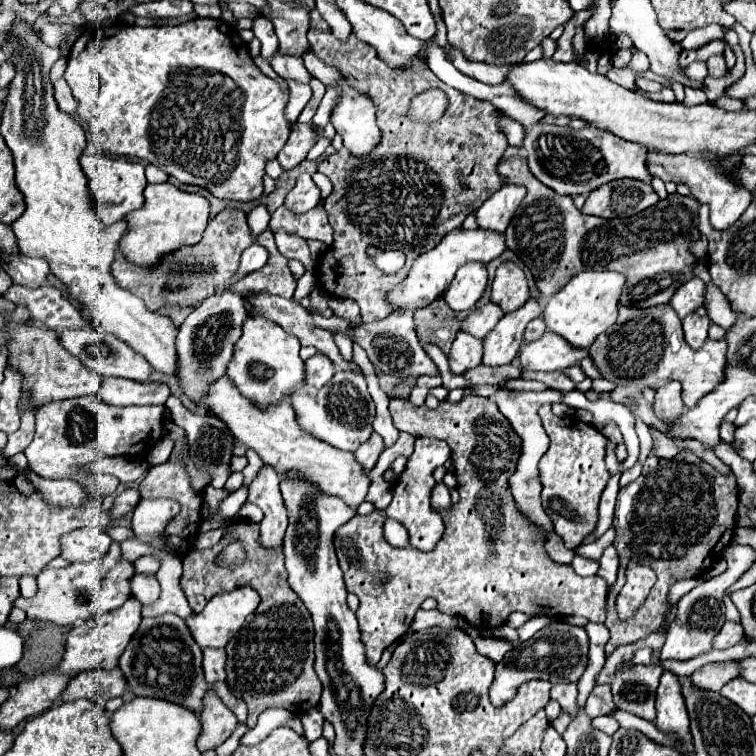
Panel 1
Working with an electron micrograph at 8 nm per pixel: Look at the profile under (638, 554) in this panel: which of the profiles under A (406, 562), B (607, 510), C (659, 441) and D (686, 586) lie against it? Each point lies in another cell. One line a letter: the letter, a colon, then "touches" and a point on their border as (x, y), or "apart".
A: touches (605, 605)
B: touches (615, 506)
C: touches (665, 457)
D: touches (674, 583)

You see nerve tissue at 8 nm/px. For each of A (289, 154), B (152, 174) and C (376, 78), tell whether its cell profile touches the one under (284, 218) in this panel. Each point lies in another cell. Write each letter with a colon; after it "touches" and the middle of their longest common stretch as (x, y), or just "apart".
A: apart
B: apart
C: touches (329, 224)

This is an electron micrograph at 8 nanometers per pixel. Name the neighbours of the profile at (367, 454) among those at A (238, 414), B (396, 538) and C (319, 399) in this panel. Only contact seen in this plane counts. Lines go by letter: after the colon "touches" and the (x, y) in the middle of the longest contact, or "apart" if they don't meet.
A: touches (358, 463)
B: apart
C: touches (363, 442)

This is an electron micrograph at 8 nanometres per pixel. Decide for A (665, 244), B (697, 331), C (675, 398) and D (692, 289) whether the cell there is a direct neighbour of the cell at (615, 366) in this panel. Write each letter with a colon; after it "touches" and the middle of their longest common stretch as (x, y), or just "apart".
A: touches (643, 307)
B: touches (688, 342)
C: touches (680, 390)
D: touches (675, 311)

